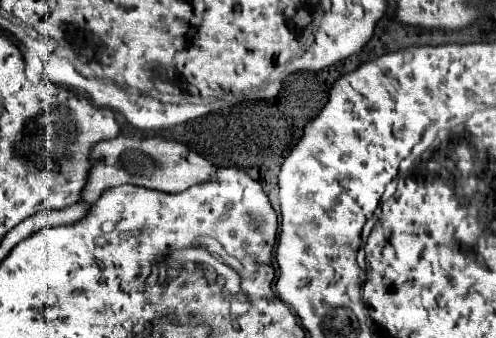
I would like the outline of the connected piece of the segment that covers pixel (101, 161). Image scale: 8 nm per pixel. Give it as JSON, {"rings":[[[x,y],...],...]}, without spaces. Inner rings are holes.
{"rings":[[[118,136],[112,140],[104,140],[98,146],[94,146],[92,162],[94,166],[90,170],[90,178],[82,194],[82,202],[90,202],[90,204],[94,204],[104,190],[122,184],[138,184],[162,192],[182,192],[190,186],[210,182],[218,170],[212,162],[202,158],[186,144],[160,136],[140,138],[140,140],[132,136]]]}

